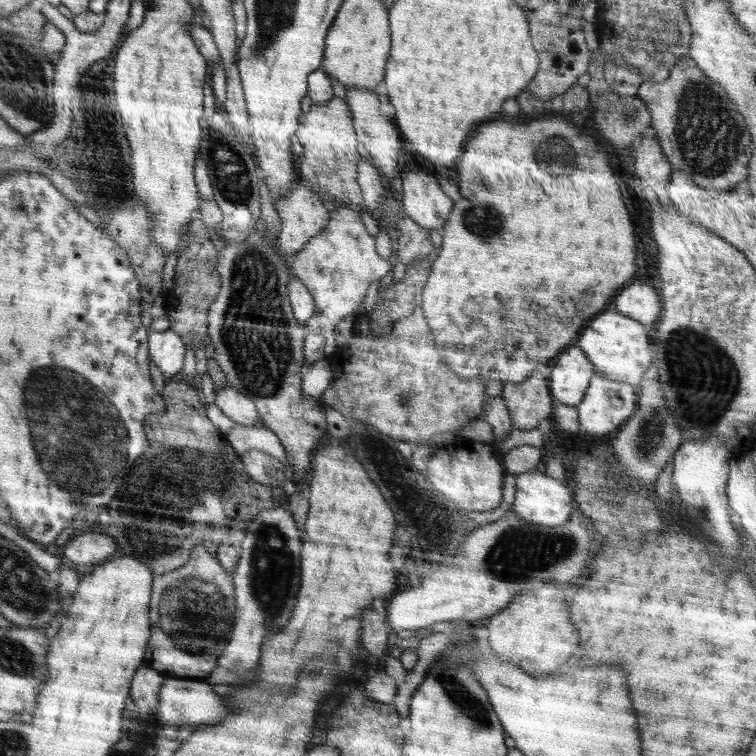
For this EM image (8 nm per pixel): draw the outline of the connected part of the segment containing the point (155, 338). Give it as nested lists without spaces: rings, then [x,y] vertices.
[[[169,328],[162,332],[148,330],[149,356],[162,371],[167,380],[171,380],[182,369],[185,344],[180,335]]]

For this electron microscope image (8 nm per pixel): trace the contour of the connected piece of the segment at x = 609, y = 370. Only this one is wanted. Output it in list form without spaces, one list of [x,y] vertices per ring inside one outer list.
[[[610,310],[588,322],[582,336],[578,338],[578,346],[587,353],[594,365],[594,372],[604,372],[602,376],[610,380],[638,385],[652,362],[652,356],[648,356],[650,338],[646,334],[648,330],[644,332],[644,326],[638,321]]]

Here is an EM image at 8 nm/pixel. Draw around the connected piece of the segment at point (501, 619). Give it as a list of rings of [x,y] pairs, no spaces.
[[[548,584],[514,598],[508,606],[496,612],[485,623],[492,654],[518,666],[522,660],[530,660],[538,674],[559,670],[560,664],[566,663],[580,642],[578,630],[570,620],[569,602],[556,584]]]

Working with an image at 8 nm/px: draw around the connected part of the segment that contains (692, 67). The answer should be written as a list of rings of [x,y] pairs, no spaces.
[[[684,52],[675,62],[668,78],[661,82],[653,81],[649,70],[646,70],[644,81],[641,83],[637,98],[648,108],[651,116],[651,126],[654,128],[660,146],[666,155],[666,162],[670,164],[673,171],[685,172],[694,182],[709,192],[711,197],[720,193],[728,192],[736,188],[738,182],[744,182],[748,178],[749,161],[753,152],[751,151],[751,136],[746,128],[745,118],[740,116],[728,93],[711,78],[705,76],[698,68],[694,59]]]

